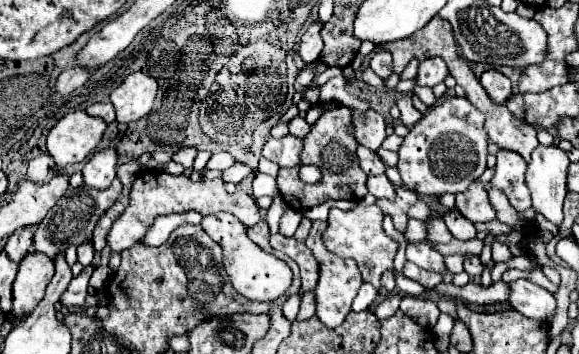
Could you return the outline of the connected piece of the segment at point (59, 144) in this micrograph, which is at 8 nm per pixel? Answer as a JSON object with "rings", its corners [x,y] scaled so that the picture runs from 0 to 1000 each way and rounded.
{"rings":[[[145,311],[114,322],[83,379],[83,429],[93,458],[111,475],[142,458],[173,407],[183,345],[159,333]]]}

